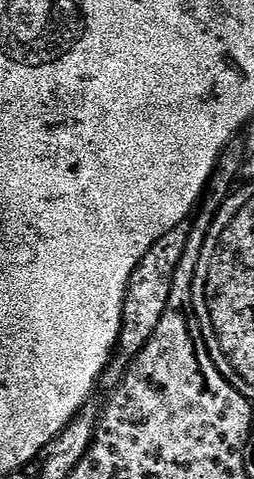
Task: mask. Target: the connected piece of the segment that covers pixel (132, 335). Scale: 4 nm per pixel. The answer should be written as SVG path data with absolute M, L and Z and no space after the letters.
M184 224L165 232L145 256L133 268L133 276L129 276L129 284L123 301L123 319L119 329L119 344L103 371L102 385L107 388L118 386L123 375L131 366L131 361L145 348L145 344L153 336L157 324L161 324L161 316L165 316L165 304L169 304L169 288L173 284L173 272L181 262L181 252L185 252L185 244L191 231L190 225Z

